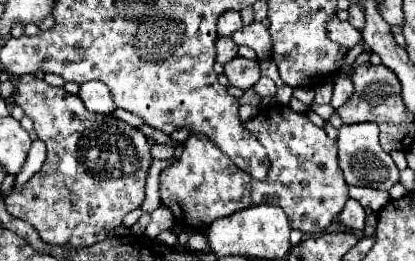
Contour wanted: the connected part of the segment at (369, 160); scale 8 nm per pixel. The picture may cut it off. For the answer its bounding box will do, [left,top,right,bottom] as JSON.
[338,123,398,191]

